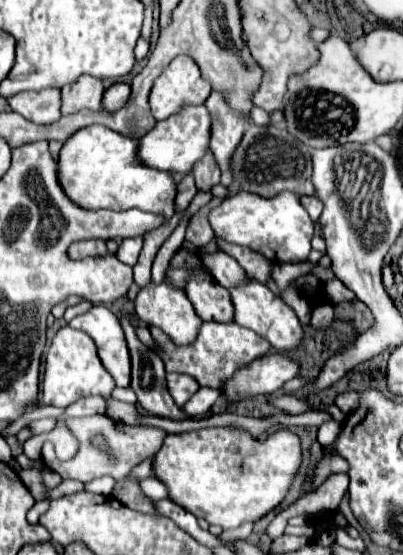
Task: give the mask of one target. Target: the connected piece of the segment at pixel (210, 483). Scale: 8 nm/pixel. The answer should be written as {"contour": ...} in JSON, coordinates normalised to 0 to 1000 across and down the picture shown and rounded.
{"contour":[[[504,771],[449,782],[414,782],[400,811],[380,822],[385,861],[414,876],[419,897],[514,937],[519,944],[543,944],[553,955],[588,951],[608,937],[643,937],[653,926],[677,919],[712,894],[722,865],[747,836],[747,800],[737,782],[717,775],[692,775],[663,786],[663,793],[628,793],[603,775],[573,771]]]}

